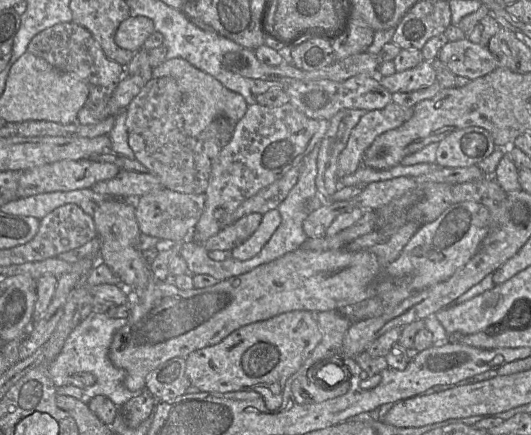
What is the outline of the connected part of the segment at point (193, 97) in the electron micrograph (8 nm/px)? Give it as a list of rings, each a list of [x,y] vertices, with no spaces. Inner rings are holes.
[[[183,58],[166,60],[152,70],[152,78],[166,76],[173,78],[181,91],[180,113],[183,129],[190,137],[198,136],[217,117],[227,117],[238,122],[248,109],[248,104],[241,94],[227,89],[213,76],[194,67]]]

